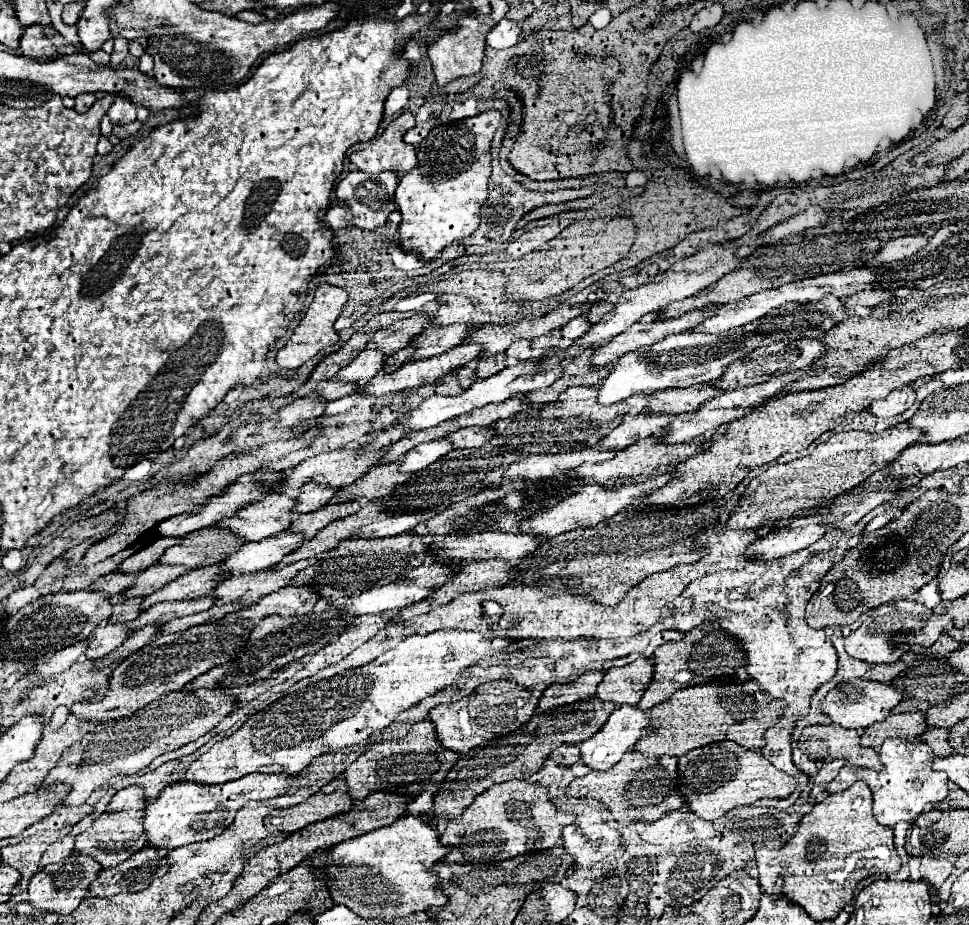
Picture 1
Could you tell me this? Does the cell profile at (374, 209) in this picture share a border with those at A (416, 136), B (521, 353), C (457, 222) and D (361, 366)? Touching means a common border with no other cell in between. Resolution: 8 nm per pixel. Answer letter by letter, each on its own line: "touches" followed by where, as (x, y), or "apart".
A: apart
B: apart
C: touches (394, 193)
D: apart

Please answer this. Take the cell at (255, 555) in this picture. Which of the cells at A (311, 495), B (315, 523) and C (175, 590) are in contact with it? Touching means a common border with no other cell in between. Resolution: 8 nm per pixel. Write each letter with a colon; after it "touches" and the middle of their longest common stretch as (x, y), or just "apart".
A: apart
B: touches (296, 533)
C: touches (223, 572)

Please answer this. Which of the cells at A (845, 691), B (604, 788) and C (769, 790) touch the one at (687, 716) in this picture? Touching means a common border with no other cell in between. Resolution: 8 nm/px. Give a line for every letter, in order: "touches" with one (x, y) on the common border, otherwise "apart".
A: apart
B: touches (653, 756)
C: touches (719, 741)

